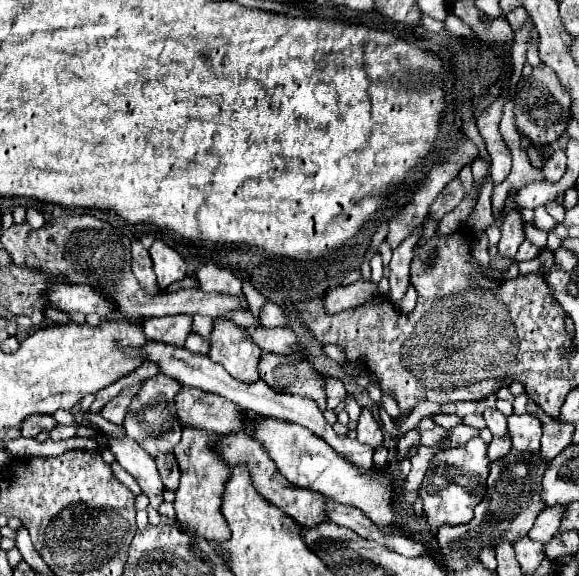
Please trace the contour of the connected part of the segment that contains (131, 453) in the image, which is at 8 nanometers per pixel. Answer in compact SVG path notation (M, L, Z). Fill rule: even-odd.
M130 438L110 440L110 450L114 452L116 462L138 480L142 492L150 498L150 506L158 508L164 502L164 498L162 498L164 486L162 486L162 480L160 480L160 474L158 474L154 458L150 458Z

